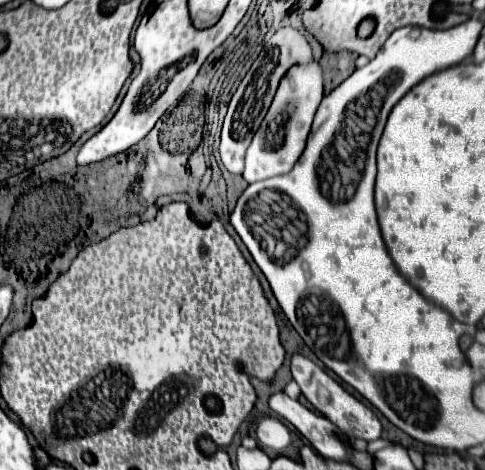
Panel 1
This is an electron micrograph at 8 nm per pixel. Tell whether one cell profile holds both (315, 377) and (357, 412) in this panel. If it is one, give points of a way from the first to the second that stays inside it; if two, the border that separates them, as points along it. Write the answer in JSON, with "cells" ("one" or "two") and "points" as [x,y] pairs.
{"cells":"one","points":[[323,381],[337,396]]}

